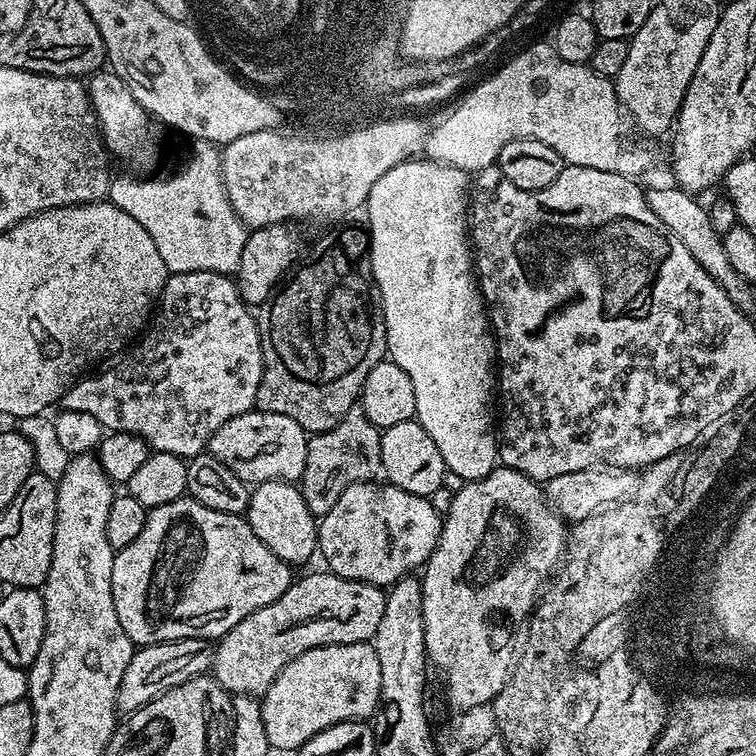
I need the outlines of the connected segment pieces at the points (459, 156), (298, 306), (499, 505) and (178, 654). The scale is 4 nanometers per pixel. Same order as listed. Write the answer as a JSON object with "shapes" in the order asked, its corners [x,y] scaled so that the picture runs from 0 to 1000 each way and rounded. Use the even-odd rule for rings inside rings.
{"shapes":[[[[725,56],[704,58],[700,63],[690,65],[679,79],[669,81],[647,106],[638,107],[631,116],[620,115],[612,123],[612,130],[614,134],[578,169],[573,168],[567,173],[558,197],[565,210],[628,230],[660,213],[664,193],[681,185],[710,185],[722,188],[728,198],[745,209],[747,218],[802,225],[832,235],[847,235],[868,212],[868,201],[860,192],[831,190],[825,181],[827,155],[815,127],[813,110],[806,102],[791,98],[778,85],[749,82]]],[[[476,300],[450,302],[446,307],[434,307],[414,325],[413,339],[405,339],[372,369],[365,385],[354,393],[348,403],[347,411],[349,414],[343,414],[341,418],[349,488],[347,489],[347,505],[341,511],[341,521],[339,522],[339,540],[347,545],[378,548],[378,553],[389,553],[389,558],[394,558],[394,563],[399,563],[403,571],[417,574],[447,563],[447,558],[452,558],[452,553],[458,553],[458,542],[472,538],[481,517],[484,500],[489,495],[489,489],[495,489],[495,484],[500,484],[504,476],[509,475],[513,454],[511,452],[508,409],[503,406],[497,373],[492,368],[492,336],[485,306]]],[[[657,616],[652,619],[648,627],[643,627],[643,632],[636,635],[622,635],[615,639],[611,648],[601,652],[595,664],[595,675],[586,679],[587,700],[582,702],[579,712],[579,722],[573,728],[571,737],[566,739],[565,746],[558,753],[558,771],[561,775],[561,790],[558,791],[558,812],[561,813],[561,832],[563,833],[563,860],[566,861],[566,872],[573,885],[582,888],[582,899],[587,903],[587,921],[593,925],[593,931],[599,937],[603,944],[614,943],[627,937],[627,934],[638,934],[639,931],[649,931],[651,926],[669,907],[675,888],[673,874],[665,873],[661,868],[651,864],[651,831],[646,827],[646,819],[655,810],[663,810],[667,815],[688,815],[697,816],[705,806],[705,800],[710,796],[712,784],[721,776],[720,766],[737,755],[738,747],[742,745],[743,737],[749,730],[749,709],[741,704],[720,704],[725,698],[725,692],[733,688],[733,679],[722,660],[722,651],[710,636],[702,635],[696,627],[690,627],[679,619]],[[683,688],[693,688],[693,693],[704,704],[688,704],[688,698],[683,694]]],[[[262,844],[181,856],[172,870],[172,881],[167,881],[167,892],[161,892],[161,902],[156,902],[155,943],[181,942],[220,913],[234,910],[241,902],[254,899],[259,894],[271,893],[280,882],[282,861],[282,853],[276,848]]]]}

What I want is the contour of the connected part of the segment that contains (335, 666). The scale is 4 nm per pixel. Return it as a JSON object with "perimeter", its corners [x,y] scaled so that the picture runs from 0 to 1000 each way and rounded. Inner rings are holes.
{"perimeter":[[[491,851],[479,852],[438,852],[437,854],[421,854],[415,860],[405,860],[405,865],[394,865],[394,870],[389,870],[381,880],[376,882],[368,892],[368,897],[362,897],[362,902],[356,907],[344,926],[347,934],[347,956],[352,960],[352,976],[354,978],[356,991],[365,992],[372,989],[373,993],[396,992],[410,976],[415,976],[415,971],[421,971],[426,966],[431,966],[437,960],[442,960],[447,955],[458,955],[459,952],[480,952],[491,954],[497,944],[497,937],[503,931],[503,914],[505,913],[505,885],[500,882],[500,865],[495,865]]]}

